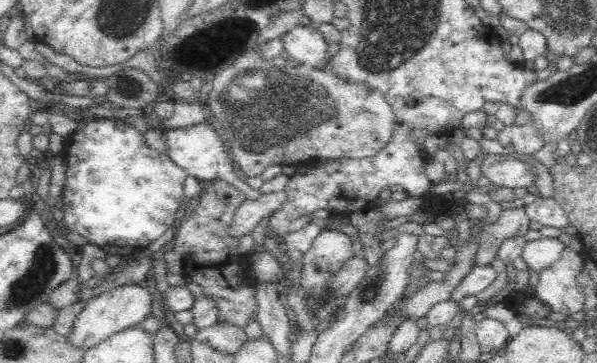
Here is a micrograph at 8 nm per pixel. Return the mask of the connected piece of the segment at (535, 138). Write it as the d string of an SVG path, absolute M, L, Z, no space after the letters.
M531 121L521 126L514 124L505 126L498 131L496 140L501 146L513 148L515 152L523 155L532 155L544 146L541 134L535 130Z

